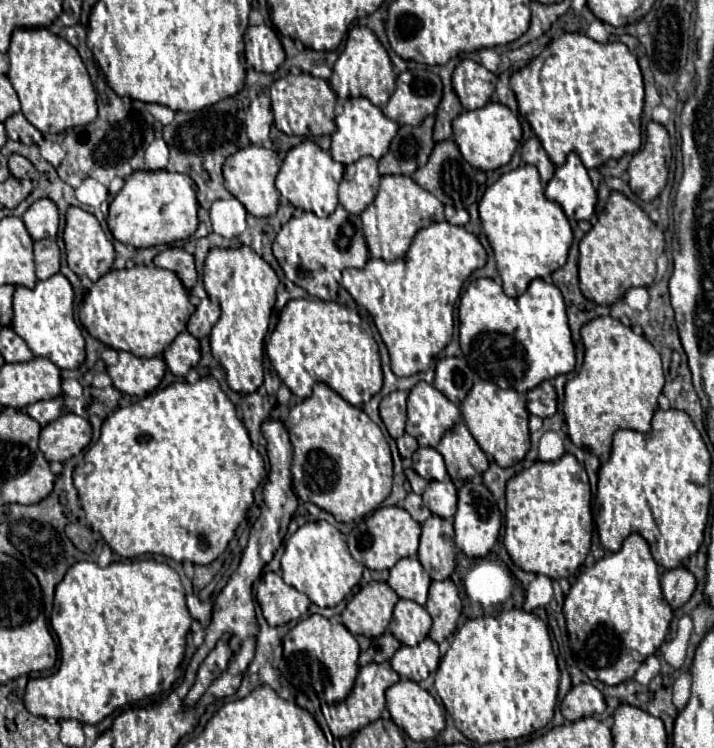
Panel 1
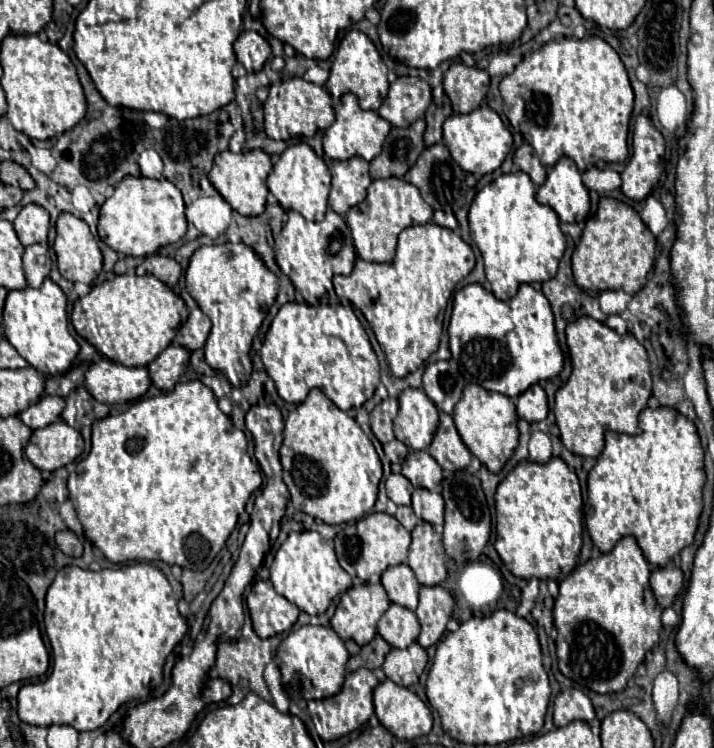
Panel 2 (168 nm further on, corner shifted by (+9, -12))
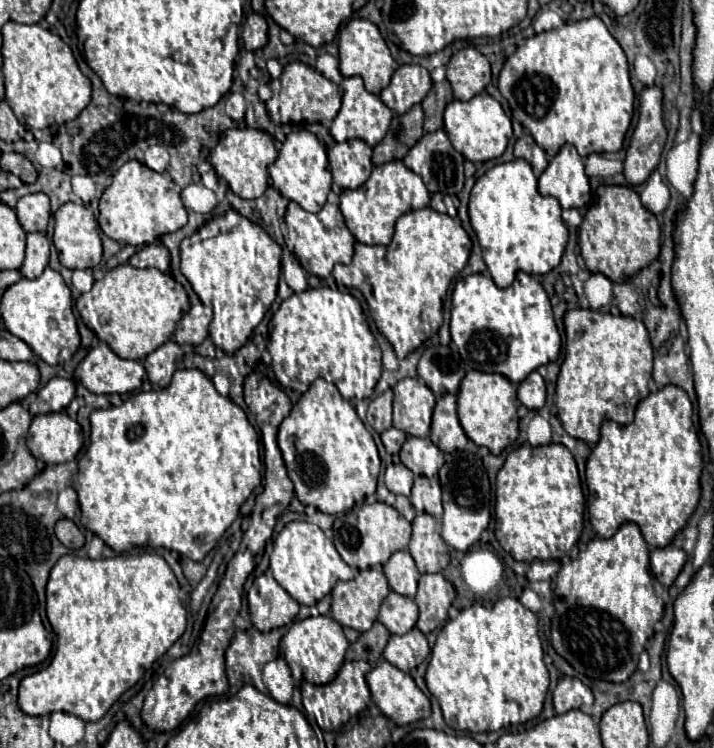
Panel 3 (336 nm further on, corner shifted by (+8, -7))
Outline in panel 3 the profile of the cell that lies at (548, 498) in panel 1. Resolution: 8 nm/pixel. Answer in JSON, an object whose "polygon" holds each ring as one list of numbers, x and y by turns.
{"polygon":[[521,445,513,449,497,473,495,537,517,561,563,561,583,529,585,497,575,459,565,445]]}

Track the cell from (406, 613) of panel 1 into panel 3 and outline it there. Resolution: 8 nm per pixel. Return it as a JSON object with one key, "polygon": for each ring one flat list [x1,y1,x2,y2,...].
{"polygon":[[391,591,381,605,379,621,393,635,405,635,417,623,417,605,411,597,405,597,405,595]]}

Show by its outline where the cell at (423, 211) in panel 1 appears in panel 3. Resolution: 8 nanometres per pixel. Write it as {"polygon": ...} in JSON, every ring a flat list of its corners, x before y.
{"polygon":[[391,161,373,167,369,181,365,181,359,189,345,189,341,193,341,213,349,231,355,235,359,243,365,245,389,245,395,231,395,221,413,209,423,209,429,205,429,191,411,169,407,169,401,161]]}

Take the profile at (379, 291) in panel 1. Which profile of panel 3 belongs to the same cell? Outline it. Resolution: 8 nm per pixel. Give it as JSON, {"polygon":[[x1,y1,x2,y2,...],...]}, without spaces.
{"polygon":[[425,207,425,209,409,211,397,219,395,237,387,247,357,243,351,265,335,265,333,277,339,285,355,287,365,295,377,329,393,345,397,357,403,359,407,351,417,349,425,339,429,339,435,331,439,331,443,321,443,297,447,295,453,275,457,275,467,265,469,253,471,253,471,239,461,227,461,223,449,215]]}

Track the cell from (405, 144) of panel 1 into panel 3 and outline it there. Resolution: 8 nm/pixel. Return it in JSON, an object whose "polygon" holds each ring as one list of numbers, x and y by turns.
{"polygon":[[421,105,411,107,403,115,395,115,393,123,381,143,373,147,373,165,383,165,393,159,403,159,403,155,421,139,423,135,423,113]]}

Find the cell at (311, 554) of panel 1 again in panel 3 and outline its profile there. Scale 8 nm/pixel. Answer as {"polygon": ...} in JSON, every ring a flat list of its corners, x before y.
{"polygon":[[291,521,283,527,273,543,271,553,271,571,275,581,301,605,313,607,319,599,331,593,337,581,349,581,355,577,355,569,351,569,341,555,337,553,331,539,325,533,307,521]]}

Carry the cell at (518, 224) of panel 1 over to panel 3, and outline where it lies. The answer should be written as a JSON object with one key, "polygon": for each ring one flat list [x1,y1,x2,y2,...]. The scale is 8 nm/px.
{"polygon":[[525,159,495,165,477,179,471,189,469,217,497,287,509,287,517,271,543,275,559,265,568,241,561,207,555,197,539,195,537,177]]}

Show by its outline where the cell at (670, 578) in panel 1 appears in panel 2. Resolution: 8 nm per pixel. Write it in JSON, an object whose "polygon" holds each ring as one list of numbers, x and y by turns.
{"polygon":[[656,568,650,574,650,586,662,608,670,608,674,604,674,600,682,592,682,584,684,576,680,568]]}

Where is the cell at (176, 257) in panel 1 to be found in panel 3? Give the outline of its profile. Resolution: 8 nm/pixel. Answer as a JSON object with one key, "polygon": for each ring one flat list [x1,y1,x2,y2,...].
{"polygon":[[161,243,145,245,129,259,129,263,133,267,155,267,159,271,167,271,169,269,169,261,171,261,171,255,169,255,167,247,161,245]]}

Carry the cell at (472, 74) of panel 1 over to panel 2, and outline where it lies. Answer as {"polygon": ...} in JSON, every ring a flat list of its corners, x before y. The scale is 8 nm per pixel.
{"polygon":[[452,64,444,74,444,92,448,94,456,114,468,114,476,110,486,98,488,86,488,72,468,68,464,64]]}

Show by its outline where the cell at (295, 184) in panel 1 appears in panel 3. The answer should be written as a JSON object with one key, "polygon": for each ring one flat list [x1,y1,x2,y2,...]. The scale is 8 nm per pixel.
{"polygon":[[307,129,291,131,285,137,277,161,269,165,269,175,273,187,279,189,279,193,285,199,299,203,305,211,319,211,331,191,331,171,329,171,325,145,319,143,319,139]]}

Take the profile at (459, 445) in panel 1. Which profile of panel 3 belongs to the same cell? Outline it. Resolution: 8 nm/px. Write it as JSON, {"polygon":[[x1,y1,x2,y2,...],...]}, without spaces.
{"polygon":[[445,393,437,397,431,421,431,441,445,453,465,449,467,435,457,419,457,397,453,393]]}

